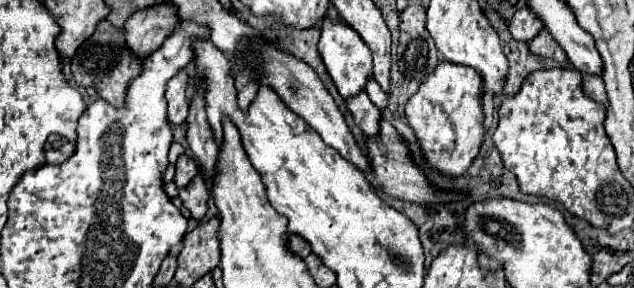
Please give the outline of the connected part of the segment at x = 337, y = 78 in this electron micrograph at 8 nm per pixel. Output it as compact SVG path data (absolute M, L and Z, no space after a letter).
M326 16L322 22L322 36L318 42L318 52L320 52L320 56L326 64L326 70L328 70L330 78L334 80L342 98L348 98L348 96L364 90L366 80L372 76L372 52L368 50L368 46L360 38L360 34L356 34L356 30L352 30L352 26L348 26L340 18L330 20Z

